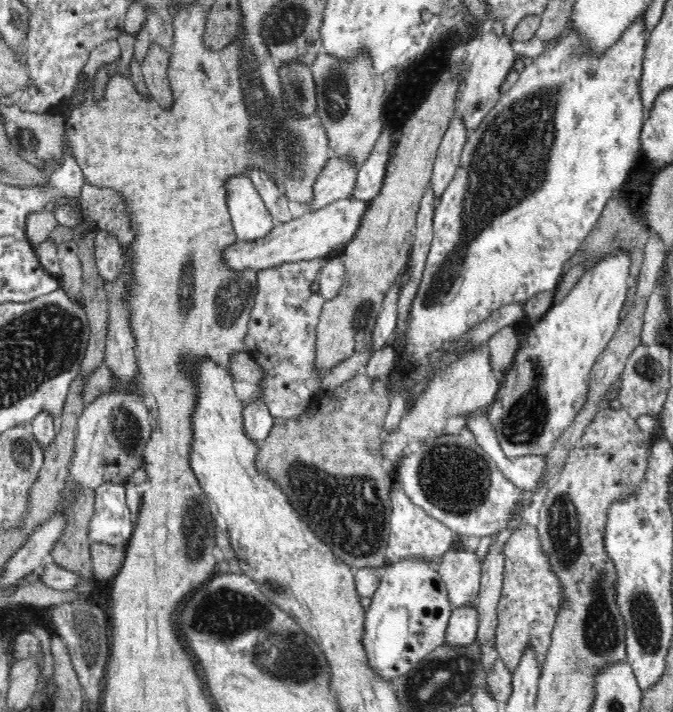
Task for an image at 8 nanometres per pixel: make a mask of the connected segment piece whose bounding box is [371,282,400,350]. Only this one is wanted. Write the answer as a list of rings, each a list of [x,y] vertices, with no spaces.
[[[394,282],[390,286],[390,290],[386,292],[386,298],[383,299],[384,303],[376,317],[374,335],[371,338],[371,345],[374,350],[388,347],[390,340],[392,340],[399,315],[399,296],[398,284]]]

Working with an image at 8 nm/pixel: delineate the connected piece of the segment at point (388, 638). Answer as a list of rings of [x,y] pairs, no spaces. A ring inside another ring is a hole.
[[[414,559],[412,562],[400,561],[398,563],[389,563],[385,565],[385,569],[385,574],[379,578],[377,588],[373,590],[370,607],[366,612],[364,612],[364,625],[361,630],[361,638],[362,648],[368,656],[374,675],[376,675],[378,679],[382,679],[382,681],[394,683],[395,680],[400,678],[400,676],[408,675],[408,672],[411,672],[418,663],[424,661],[424,658],[426,658],[428,654],[435,652],[439,647],[446,643],[446,628],[448,626],[448,622],[450,622],[450,616],[454,608],[452,603],[450,603],[450,597],[448,597],[446,583],[440,579],[440,573],[438,573],[436,568],[429,566],[425,560],[424,562],[420,562],[420,559]]]

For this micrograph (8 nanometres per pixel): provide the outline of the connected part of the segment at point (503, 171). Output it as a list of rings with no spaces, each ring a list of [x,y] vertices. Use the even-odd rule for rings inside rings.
[[[646,12],[638,16],[636,22],[632,22],[626,32],[620,36],[620,40],[610,46],[604,52],[604,58],[600,60],[588,60],[588,58],[574,58],[572,52],[578,48],[576,34],[562,36],[560,42],[554,44],[554,48],[546,48],[540,56],[533,57],[534,62],[528,64],[517,77],[516,84],[508,89],[508,92],[497,98],[496,104],[485,114],[480,122],[469,133],[466,144],[461,152],[460,165],[456,175],[445,188],[444,195],[435,208],[433,216],[434,238],[428,251],[425,269],[416,291],[416,296],[410,304],[410,315],[407,320],[406,332],[402,343],[400,356],[409,356],[409,364],[424,364],[434,356],[434,350],[442,352],[450,346],[454,346],[466,332],[478,326],[480,322],[488,320],[496,310],[510,304],[525,304],[538,292],[552,292],[557,289],[564,274],[567,261],[577,252],[584,239],[594,228],[600,214],[604,210],[608,200],[616,196],[621,190],[622,184],[627,182],[629,174],[632,174],[643,153],[641,150],[641,132],[644,126],[645,114],[642,101],[642,76],[643,54],[648,42],[648,24]]]

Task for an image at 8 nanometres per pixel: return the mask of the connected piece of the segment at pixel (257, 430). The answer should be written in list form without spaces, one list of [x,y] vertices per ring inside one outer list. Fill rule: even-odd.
[[[262,399],[250,402],[242,410],[242,427],[253,442],[262,444],[266,441],[274,425],[272,413]]]

